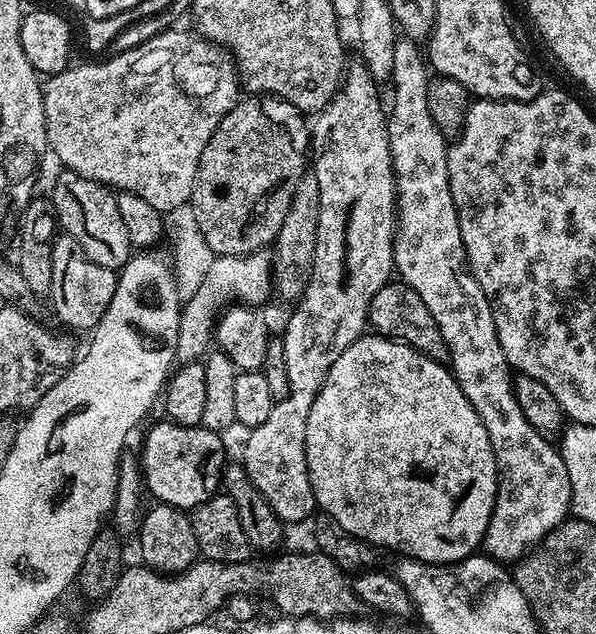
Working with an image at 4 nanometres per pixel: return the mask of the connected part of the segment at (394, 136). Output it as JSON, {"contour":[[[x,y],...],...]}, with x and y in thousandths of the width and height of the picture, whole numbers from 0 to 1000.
{"contour":[[[683,57],[673,58],[661,76],[661,114],[654,125],[654,137],[658,136],[658,170],[654,164],[654,172],[648,180],[651,226],[654,227],[654,246],[658,248],[658,270],[664,279],[661,289],[664,297],[664,377],[661,379],[661,410],[658,416],[669,443],[681,446],[688,454],[695,454],[695,461],[701,461],[701,467],[708,467],[708,479],[715,479],[715,486],[721,486],[721,498],[728,498],[728,505],[748,536],[752,571],[755,573],[758,591],[765,595],[765,603],[775,612],[782,631],[789,631],[795,650],[802,650],[802,656],[815,675],[815,688],[822,688],[822,700],[832,716],[832,746],[836,749],[832,757],[832,787],[829,789],[829,801],[822,814],[822,826],[812,841],[809,856],[810,872],[817,874],[822,880],[832,882],[841,890],[864,890],[888,868],[898,864],[931,830],[941,830],[955,815],[960,795],[956,757],[950,751],[950,732],[943,726],[938,708],[921,692],[911,691],[903,681],[896,681],[896,675],[889,675],[889,662],[883,662],[883,656],[876,656],[876,644],[869,644],[869,631],[866,629],[866,617],[862,614],[862,585],[854,577],[849,562],[842,555],[842,543],[836,543],[836,524],[829,511],[826,483],[819,476],[819,468],[809,461],[809,454],[799,445],[799,438],[792,434],[790,424],[782,418],[779,386],[775,385],[772,355],[768,353],[768,341],[765,339],[765,323],[752,295],[752,230],[748,229],[748,219],[742,215],[742,208],[735,208],[735,196],[728,196],[728,183],[721,183],[721,164],[715,158],[720,121],[721,106],[713,87],[708,84],[706,74],[693,66],[690,60]]]}

